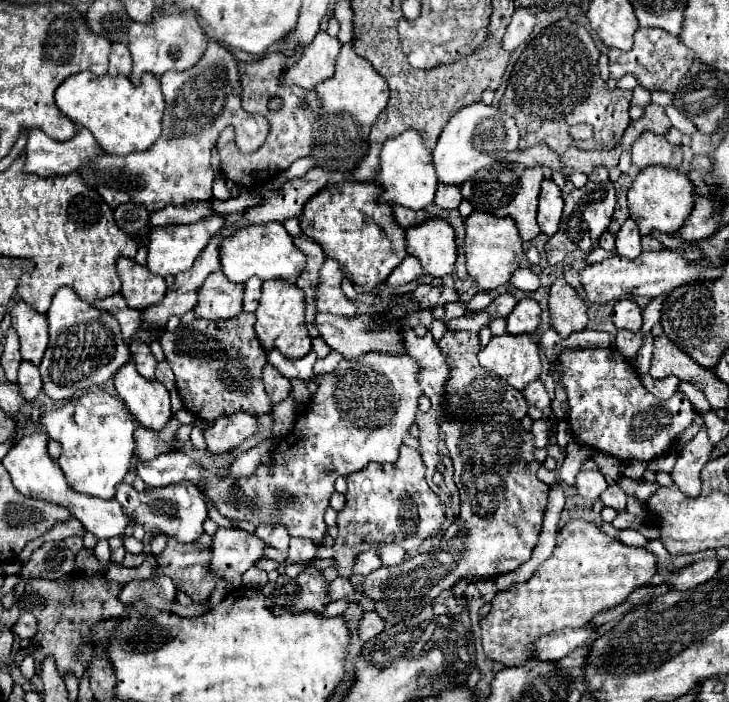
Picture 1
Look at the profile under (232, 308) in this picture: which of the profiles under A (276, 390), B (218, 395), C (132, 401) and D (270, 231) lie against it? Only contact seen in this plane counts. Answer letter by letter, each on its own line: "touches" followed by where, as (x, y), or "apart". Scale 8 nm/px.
A: apart
B: touches (219, 319)
C: apart
D: touches (229, 279)

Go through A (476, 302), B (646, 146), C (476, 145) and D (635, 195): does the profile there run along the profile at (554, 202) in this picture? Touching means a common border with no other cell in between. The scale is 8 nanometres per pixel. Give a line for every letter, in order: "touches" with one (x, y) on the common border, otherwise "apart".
A: apart
B: apart
C: apart
D: apart

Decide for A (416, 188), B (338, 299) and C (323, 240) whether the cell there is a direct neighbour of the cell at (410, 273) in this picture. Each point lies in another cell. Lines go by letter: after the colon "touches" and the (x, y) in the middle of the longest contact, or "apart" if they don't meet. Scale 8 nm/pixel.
A: apart
B: apart
C: touches (394, 268)

